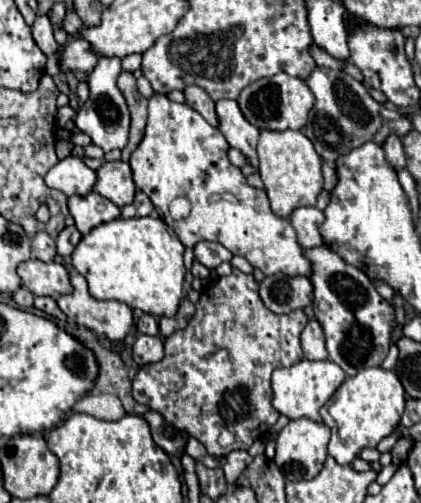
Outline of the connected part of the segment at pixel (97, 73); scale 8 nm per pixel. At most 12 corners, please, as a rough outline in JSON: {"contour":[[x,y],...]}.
{"contour":[[100,58],[76,126],[104,152],[128,142],[118,58]]}

